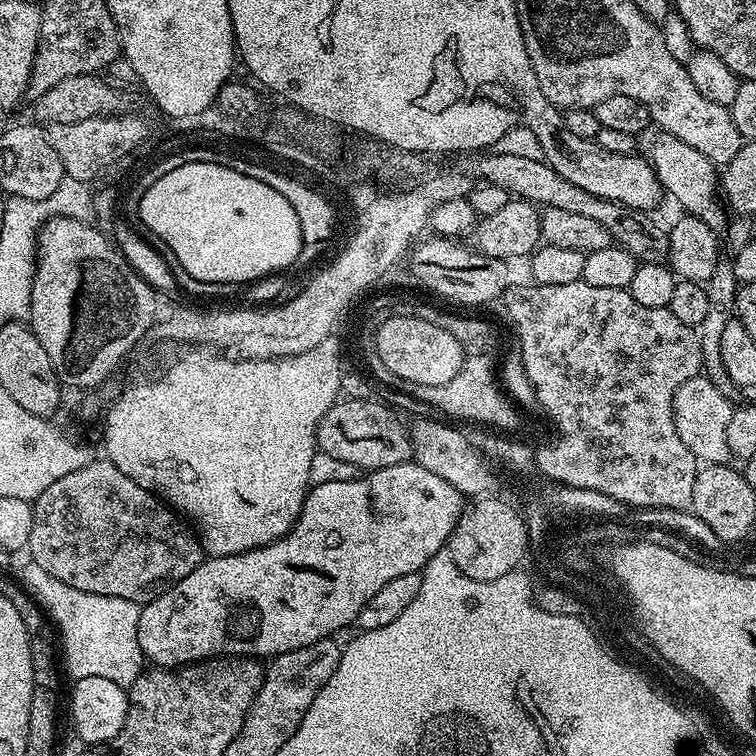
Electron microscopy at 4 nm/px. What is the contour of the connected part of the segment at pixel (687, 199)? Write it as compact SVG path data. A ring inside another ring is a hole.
M657 131L655 133L656 141L652 144L652 156L650 163L656 177L660 183L661 189L668 192L684 207L683 211L689 216L697 216L706 226L720 230L725 227L726 213L725 205L718 195L718 168L717 165L706 158L706 154L698 154L692 151L682 138L674 138L674 134L669 132Z

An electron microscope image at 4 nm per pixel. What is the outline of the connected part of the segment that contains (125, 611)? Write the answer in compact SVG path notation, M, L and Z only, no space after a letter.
M32 566L29 572L15 573L14 579L37 604L49 621L56 623L60 640L64 643L62 664L72 675L73 681L82 678L110 678L118 686L129 689L145 671L146 661L138 646L138 618L141 605L126 598L110 598L102 594L86 594L86 590L74 590L66 586L54 574Z

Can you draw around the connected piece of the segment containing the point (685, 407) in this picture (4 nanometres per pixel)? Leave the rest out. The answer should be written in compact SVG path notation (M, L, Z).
M704 374L682 382L682 386L678 386L678 390L672 398L672 413L678 438L682 438L682 442L686 442L686 450L690 450L690 454L694 454L701 465L729 463L730 453L726 442L726 426L730 426L734 404L728 399L729 397L718 390L718 386L714 386L714 382Z

